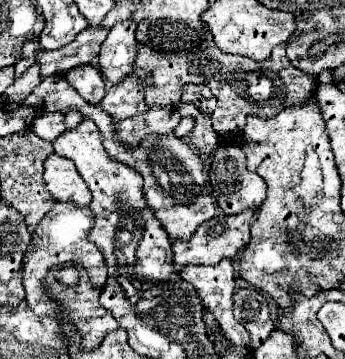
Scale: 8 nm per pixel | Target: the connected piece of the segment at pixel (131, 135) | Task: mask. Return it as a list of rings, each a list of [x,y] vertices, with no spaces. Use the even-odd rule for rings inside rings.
[[[151,107],[145,115],[137,115],[137,117],[129,117],[129,119],[113,119],[113,125],[115,125],[115,133],[119,137],[119,141],[127,147],[127,149],[135,149],[141,145],[141,141],[147,137],[147,135],[169,135],[175,131],[175,127],[179,125],[181,121],[181,115],[175,107]]]

